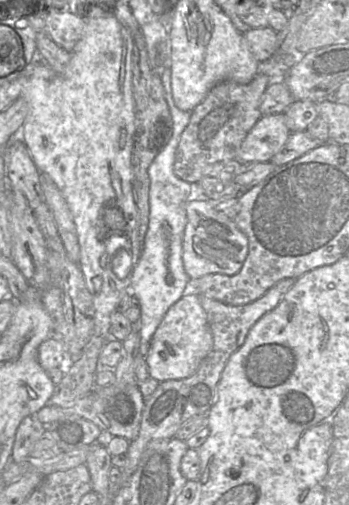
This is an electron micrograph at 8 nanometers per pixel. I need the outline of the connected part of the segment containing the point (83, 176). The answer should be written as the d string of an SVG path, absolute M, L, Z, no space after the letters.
M103 16L86 19L82 37L70 52L71 58L63 71L55 72L46 63L40 61L34 69L29 81L24 86L21 96L28 105L29 111L21 127L18 137L24 142L29 150L37 168L41 173L48 175L59 188L67 201L71 211L78 236L80 246L79 267L85 279L86 287L92 296L95 308L94 335L110 339L110 315L126 292L126 288L131 284L132 272L139 261L141 250L144 247L146 233L142 233L138 219L138 209L132 193L132 151L135 133L135 101L133 98L131 55L133 52L133 40L123 24L114 16Z

